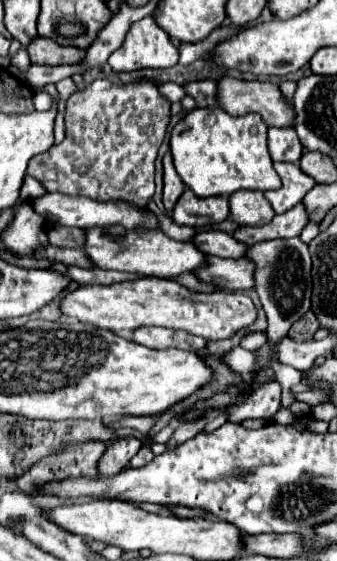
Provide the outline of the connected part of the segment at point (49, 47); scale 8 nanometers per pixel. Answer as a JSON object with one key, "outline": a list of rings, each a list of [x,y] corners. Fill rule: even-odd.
{"outline":[[[36,37],[30,45],[28,45],[28,53],[30,53],[30,61],[36,65],[74,65],[74,63],[82,63],[86,49],[78,49],[78,47],[62,47],[52,39],[44,39],[44,37]]]}

